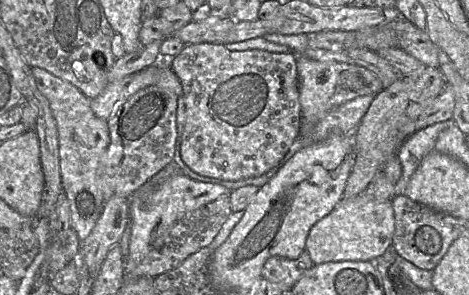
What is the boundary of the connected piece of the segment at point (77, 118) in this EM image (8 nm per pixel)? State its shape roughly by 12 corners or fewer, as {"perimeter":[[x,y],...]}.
{"perimeter":[[31,67],[56,120],[62,187],[83,241],[105,204],[96,184],[107,120],[71,83]]}

